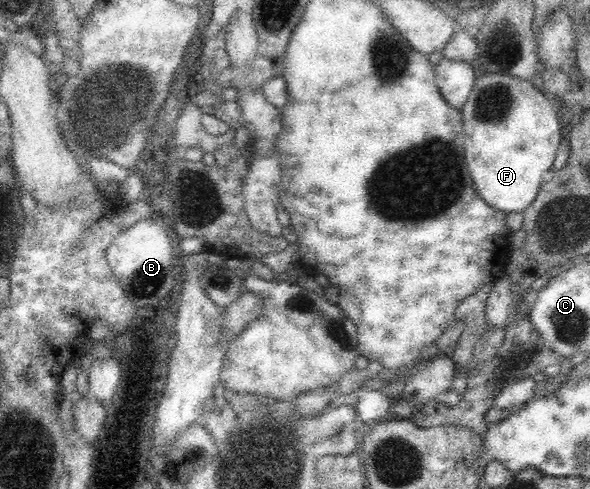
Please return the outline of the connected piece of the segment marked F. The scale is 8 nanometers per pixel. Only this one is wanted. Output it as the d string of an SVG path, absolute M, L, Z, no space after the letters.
M496 73L476 77L474 89L461 110L463 131L466 135L466 163L478 196L496 212L505 215L522 212L536 200L543 184L542 175L552 167L558 146L564 138L565 130L559 123L560 114L556 114L555 109L556 107L544 97L544 93L530 81Z

